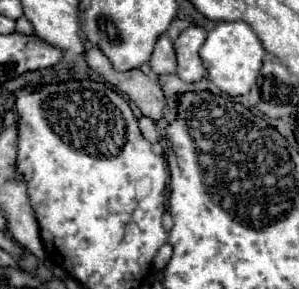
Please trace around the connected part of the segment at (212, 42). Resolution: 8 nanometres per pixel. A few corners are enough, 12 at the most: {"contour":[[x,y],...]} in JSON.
{"contour":[[221,22],[199,52],[213,84],[243,96],[265,54],[245,22]]}

